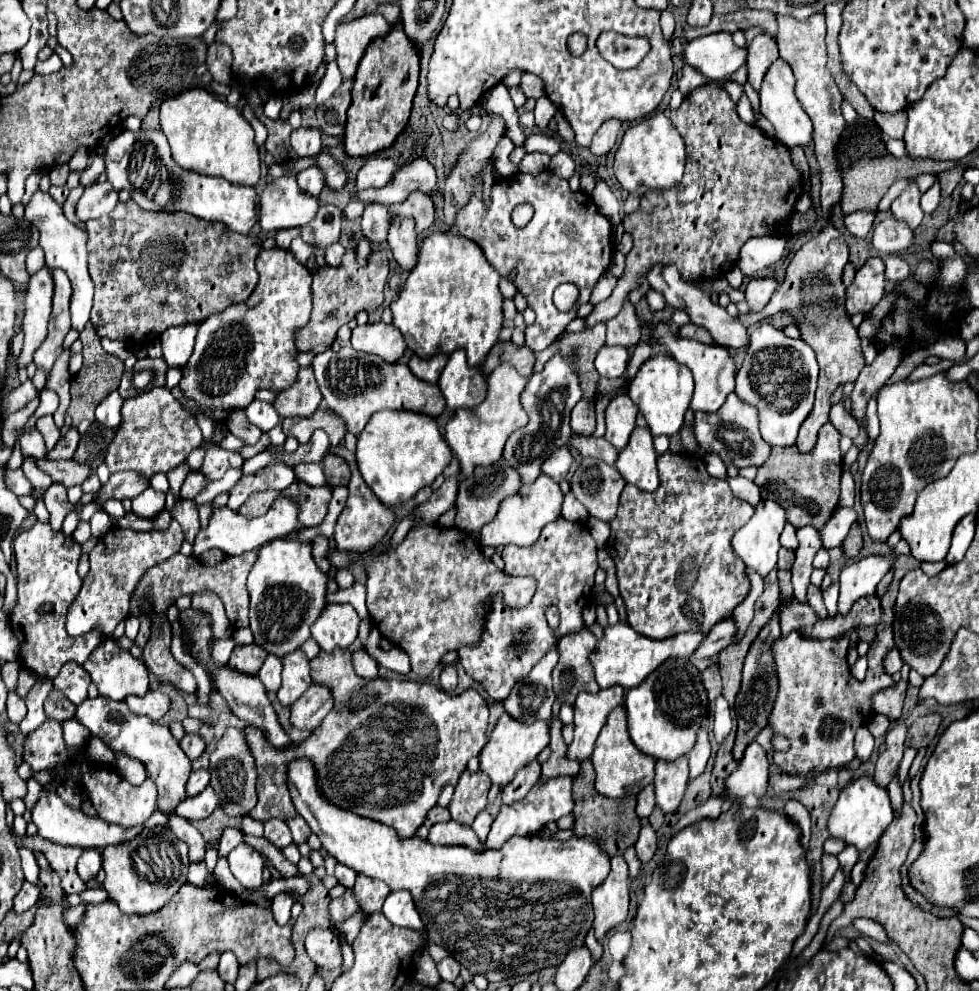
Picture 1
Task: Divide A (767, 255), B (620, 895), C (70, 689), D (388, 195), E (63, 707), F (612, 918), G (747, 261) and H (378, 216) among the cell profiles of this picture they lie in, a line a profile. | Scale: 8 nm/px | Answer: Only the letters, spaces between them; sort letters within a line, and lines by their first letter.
A G
B F
C
D
E
H

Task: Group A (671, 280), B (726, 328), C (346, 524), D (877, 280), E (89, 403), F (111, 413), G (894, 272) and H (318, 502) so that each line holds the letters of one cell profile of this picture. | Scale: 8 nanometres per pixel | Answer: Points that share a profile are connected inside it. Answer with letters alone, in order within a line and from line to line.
A B
C
D
E
F
G
H

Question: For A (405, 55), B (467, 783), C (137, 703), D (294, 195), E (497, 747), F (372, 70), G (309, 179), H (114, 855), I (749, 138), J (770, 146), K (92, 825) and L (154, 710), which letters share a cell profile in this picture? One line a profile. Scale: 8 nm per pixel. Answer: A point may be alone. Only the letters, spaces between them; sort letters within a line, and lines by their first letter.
A F
B
C L
D
E
G
H
I J
K

